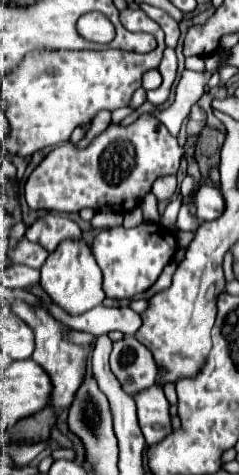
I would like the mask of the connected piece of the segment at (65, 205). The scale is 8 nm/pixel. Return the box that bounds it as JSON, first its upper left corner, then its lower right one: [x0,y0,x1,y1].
[25,113,198,213]

